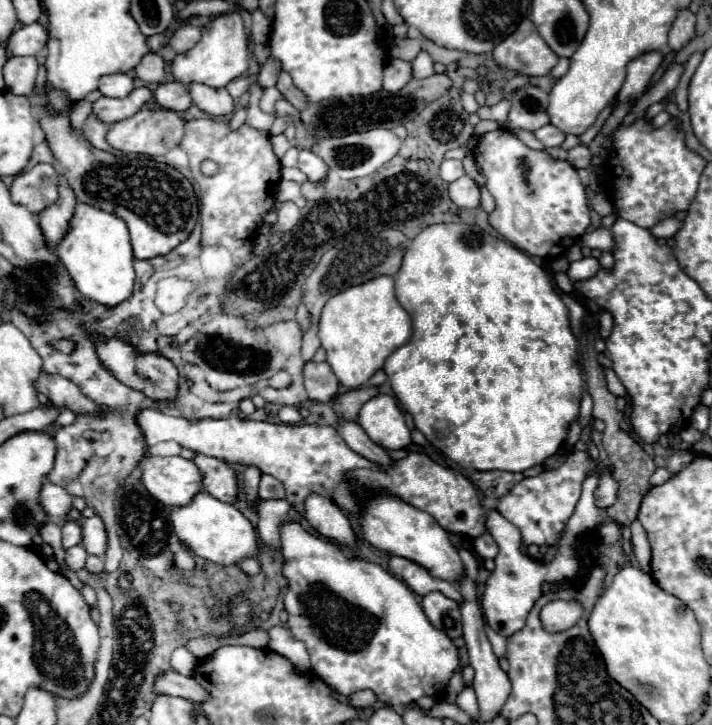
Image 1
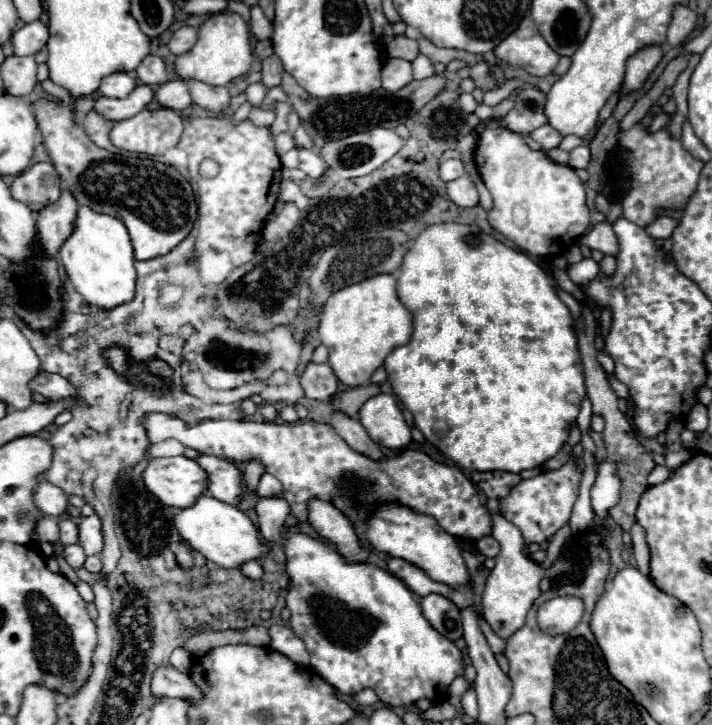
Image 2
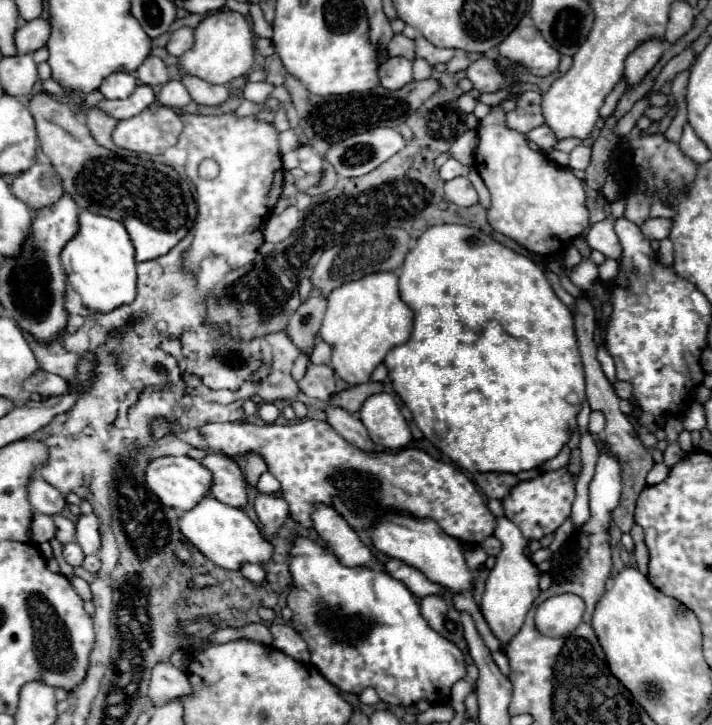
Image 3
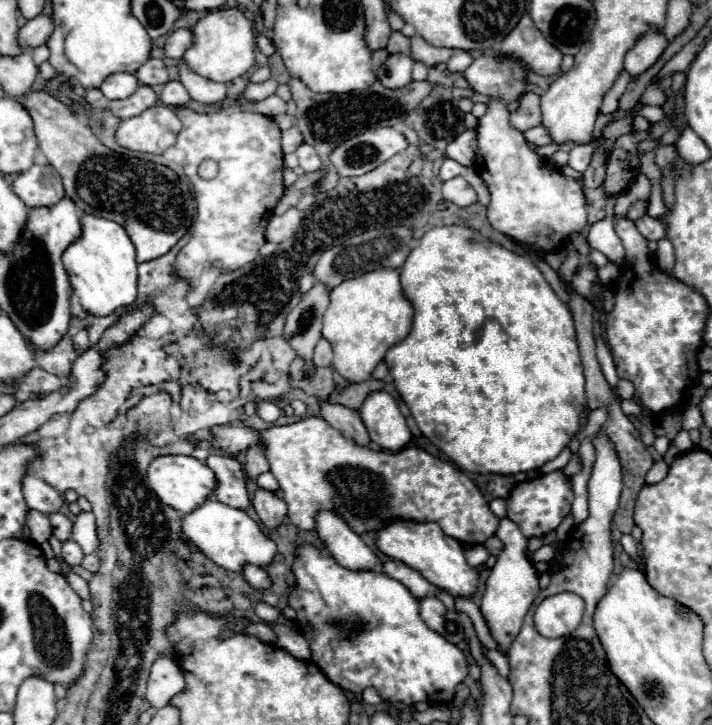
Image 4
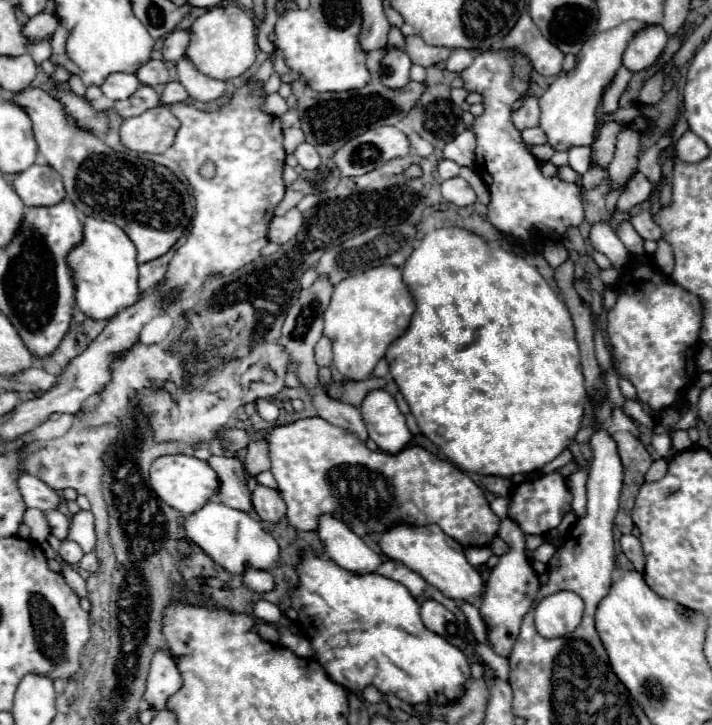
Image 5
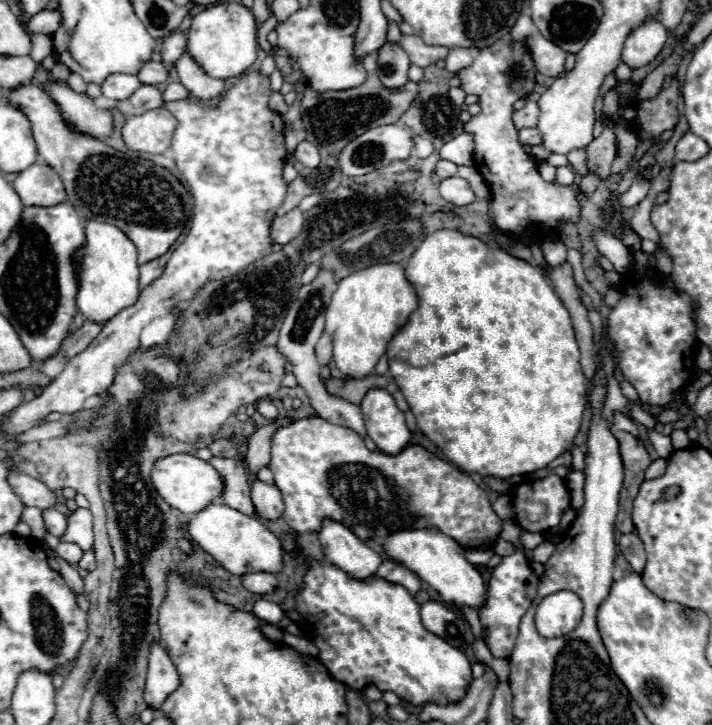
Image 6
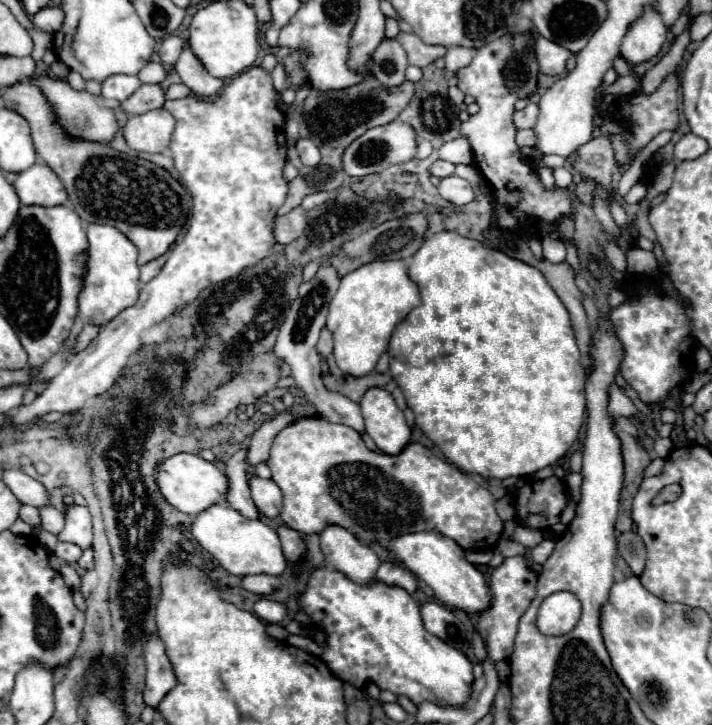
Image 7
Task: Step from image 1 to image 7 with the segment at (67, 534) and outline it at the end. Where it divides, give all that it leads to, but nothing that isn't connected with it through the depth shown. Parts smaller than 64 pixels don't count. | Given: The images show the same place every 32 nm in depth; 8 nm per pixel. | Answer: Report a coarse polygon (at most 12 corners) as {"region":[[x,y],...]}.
{"region":[[52,504],[40,508],[44,530],[58,534],[64,514]]}

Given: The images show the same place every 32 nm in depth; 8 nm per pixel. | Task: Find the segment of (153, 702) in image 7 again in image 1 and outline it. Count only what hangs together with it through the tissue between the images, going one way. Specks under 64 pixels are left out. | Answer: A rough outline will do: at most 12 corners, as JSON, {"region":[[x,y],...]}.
{"region":[[174,670],[156,676],[154,692],[192,702],[208,700],[194,678]]}

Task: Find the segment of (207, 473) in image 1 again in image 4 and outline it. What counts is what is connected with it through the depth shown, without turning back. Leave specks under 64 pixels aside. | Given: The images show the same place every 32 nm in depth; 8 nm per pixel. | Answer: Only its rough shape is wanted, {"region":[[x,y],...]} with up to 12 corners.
{"region":[[208,456],[218,480],[216,500],[246,510],[250,498],[234,456]]}

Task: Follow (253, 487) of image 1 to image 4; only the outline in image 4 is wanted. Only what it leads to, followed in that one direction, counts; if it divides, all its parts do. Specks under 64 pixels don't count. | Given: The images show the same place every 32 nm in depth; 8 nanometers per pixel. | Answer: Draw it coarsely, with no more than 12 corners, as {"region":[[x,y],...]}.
{"region":[[262,446],[246,450],[244,470],[250,480],[270,470]]}

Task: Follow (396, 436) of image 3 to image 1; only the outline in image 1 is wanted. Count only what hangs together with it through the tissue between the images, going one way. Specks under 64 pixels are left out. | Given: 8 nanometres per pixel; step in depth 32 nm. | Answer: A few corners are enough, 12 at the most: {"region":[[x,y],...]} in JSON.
{"region":[[368,400],[358,422],[386,450],[412,442],[396,400]]}

